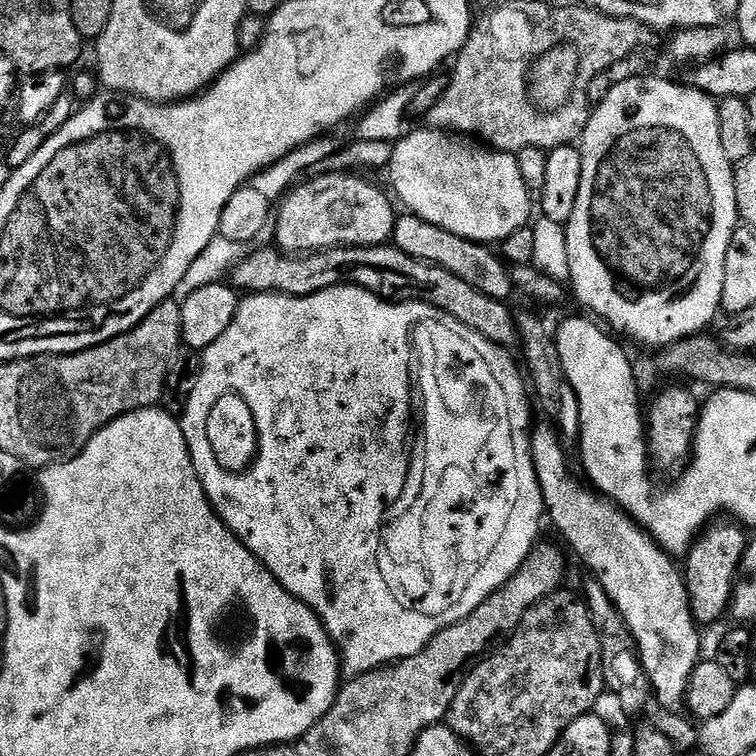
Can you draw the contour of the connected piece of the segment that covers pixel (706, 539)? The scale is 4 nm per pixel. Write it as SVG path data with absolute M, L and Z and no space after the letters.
M713 522L696 538L696 543L688 549L682 564L686 590L690 598L692 617L697 625L716 624L725 615L729 615L732 597L738 587L736 571L744 560L744 551L748 548L749 533L739 523Z

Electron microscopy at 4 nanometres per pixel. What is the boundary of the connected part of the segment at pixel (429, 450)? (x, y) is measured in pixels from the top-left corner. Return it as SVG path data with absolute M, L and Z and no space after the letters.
M351 286L327 288L318 294L309 296L277 296L270 292L245 295L234 314L234 322L230 322L226 334L222 334L222 338L218 338L218 342L214 342L214 346L204 349L194 394L190 394L190 402L186 402L184 415L179 417L180 429L186 438L186 446L190 450L194 470L206 490L208 500L212 503L212 509L220 515L220 519L223 520L226 527L243 542L246 550L250 550L250 554L254 554L254 558L263 562L266 570L270 570L270 574L274 574L274 578L278 578L278 582L286 591L294 594L294 598L298 598L306 606L310 606L310 610L314 610L314 614L324 624L324 629L328 631L328 637L332 639L336 651L340 654L340 663L345 677L361 676L363 672L372 672L375 668L382 668L386 664L394 664L397 660L405 660L418 654L439 632L446 630L446 626L474 614L474 610L478 610L478 606L482 606L482 602L486 602L486 598L490 598L490 594L498 591L524 565L524 559L536 547L538 543L536 535L540 532L540 519L543 521L546 513L542 490L538 486L538 478L532 461L530 429L534 424L534 419L532 420L533 405L530 403L530 392L526 387L521 365L517 361L517 365L512 361L512 355L513 353L509 349L500 348L494 342L482 338L482 334L478 334L478 330L470 330L470 326L458 322L453 316L446 315L445 312L434 306L411 302L391 302L374 295L373 292L367 292L365 288Z

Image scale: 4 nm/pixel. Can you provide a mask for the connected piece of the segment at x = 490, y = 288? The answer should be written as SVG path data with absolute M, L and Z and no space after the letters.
M397 215L391 243L402 250L402 254L410 254L410 258L418 258L427 264L436 264L450 270L450 274L458 274L462 282L474 286L474 290L482 290L482 294L495 300L507 301L508 295L514 292L509 265L489 245L450 234L450 230L442 230L442 226L434 226L417 216Z

